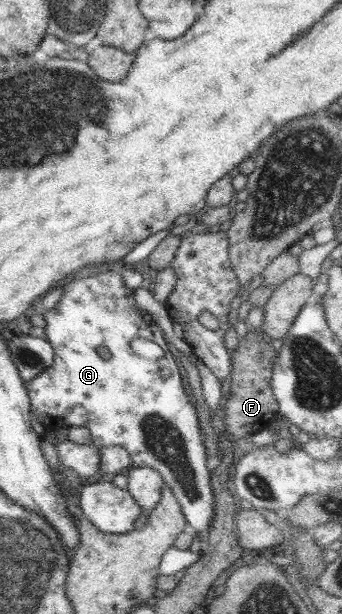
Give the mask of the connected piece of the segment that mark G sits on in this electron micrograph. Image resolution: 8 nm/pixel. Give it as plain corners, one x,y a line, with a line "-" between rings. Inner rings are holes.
109,270
109,272
95,272
89,277
75,275
73,280
63,288
65,292
63,293
63,296
61,296
61,300
59,300
58,304
51,310
43,312
44,319
47,323
44,327
46,332
45,339
47,339
47,342
49,342
53,347
54,361
49,368
43,371
43,374
39,374
35,376
34,379
31,379
31,382
25,383
30,398
30,415
38,417
38,420
43,426
51,429
55,429
57,426
69,425
71,427
86,427
91,432
92,442
97,447
114,445
124,447
129,452
134,467
151,467
159,472
163,477
165,486
173,492
173,495
180,503
183,515
192,527
192,531
194,531
195,535
205,537
210,526
210,521
214,519
214,493
213,487
211,486
211,471
207,468
207,451
205,450
205,445
201,438
201,432
199,431
197,410
195,409
195,406
191,404
191,399
189,399
183,389
183,376
181,376
178,365
175,359
173,359
173,354
169,349
167,349
167,342
163,331
159,326
157,326
151,314
148,314
137,305
133,298
134,290
125,286
123,278
119,272
115,272
114,270
-
137,337
143,337
144,339
159,344
165,351
163,357
157,359
157,361
150,361
149,359
143,359
139,357
138,354
135,354
130,347
130,343
-
99,347
106,347
111,353
111,357
109,357
109,359
102,359
99,353
97,353
-
163,368
167,368
171,372
171,377
168,379
161,377
161,370

